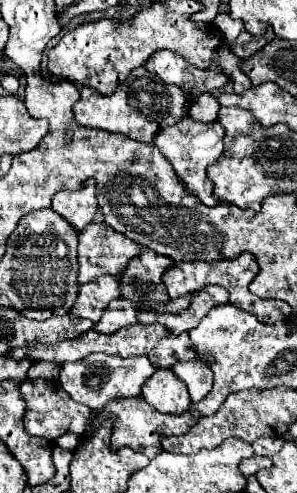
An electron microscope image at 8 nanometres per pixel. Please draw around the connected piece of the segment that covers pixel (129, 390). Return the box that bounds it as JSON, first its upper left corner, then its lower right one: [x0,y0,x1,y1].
[59,354,155,410]

